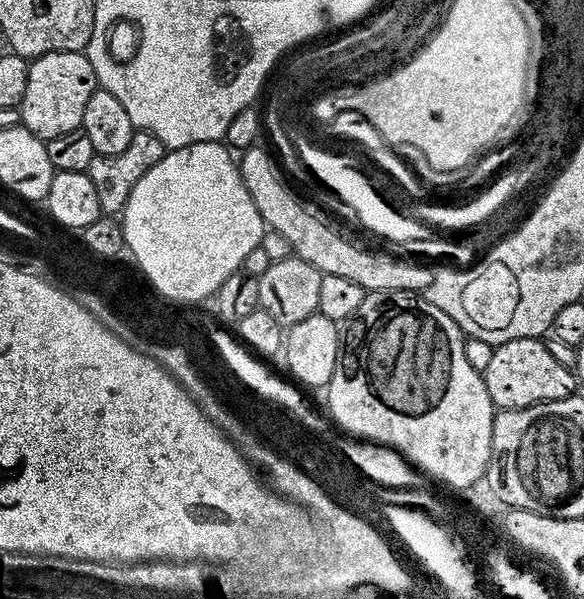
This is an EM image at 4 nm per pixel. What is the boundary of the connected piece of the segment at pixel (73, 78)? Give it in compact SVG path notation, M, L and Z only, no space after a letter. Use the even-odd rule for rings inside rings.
M55 52L38 56L28 65L26 95L20 103L20 124L42 141L50 141L80 128L82 113L98 85L94 66L84 52Z

